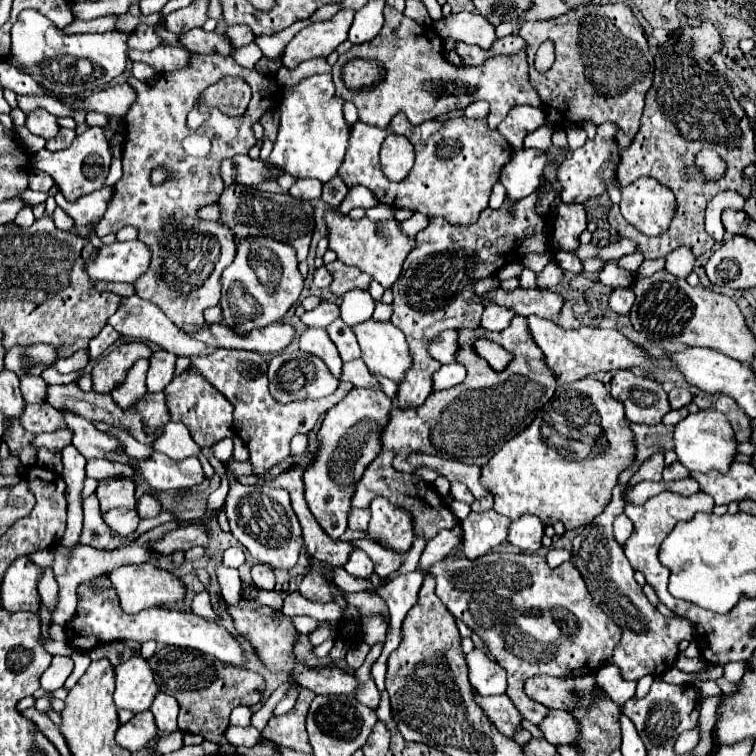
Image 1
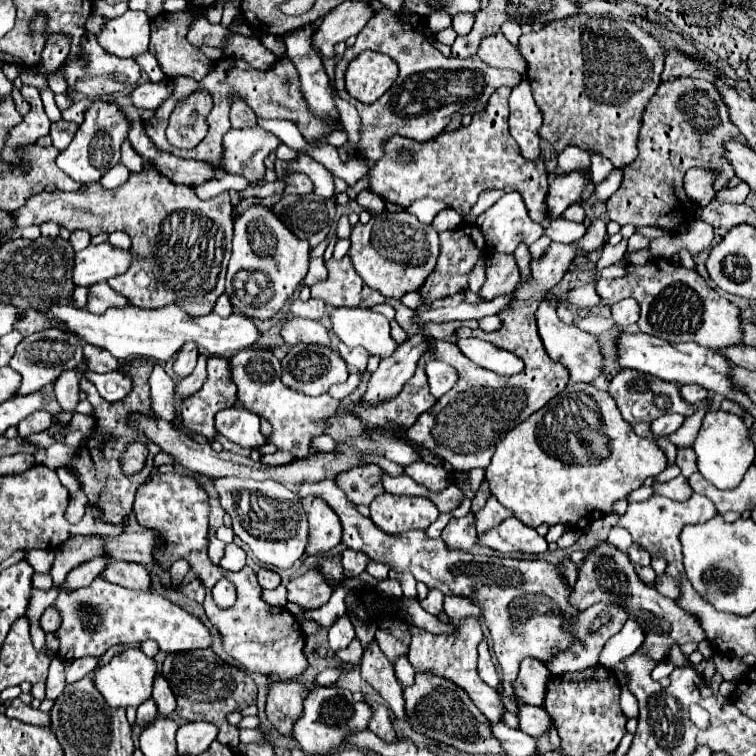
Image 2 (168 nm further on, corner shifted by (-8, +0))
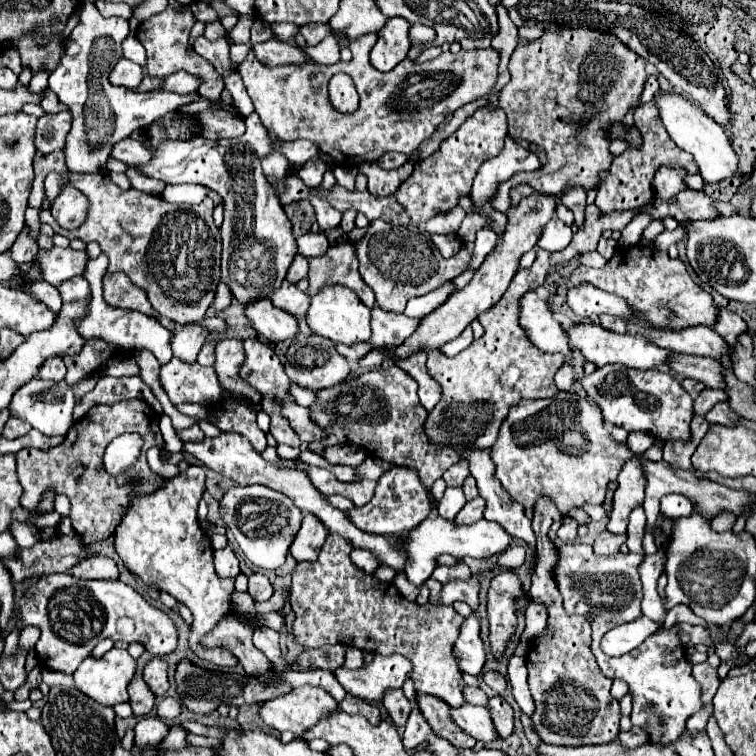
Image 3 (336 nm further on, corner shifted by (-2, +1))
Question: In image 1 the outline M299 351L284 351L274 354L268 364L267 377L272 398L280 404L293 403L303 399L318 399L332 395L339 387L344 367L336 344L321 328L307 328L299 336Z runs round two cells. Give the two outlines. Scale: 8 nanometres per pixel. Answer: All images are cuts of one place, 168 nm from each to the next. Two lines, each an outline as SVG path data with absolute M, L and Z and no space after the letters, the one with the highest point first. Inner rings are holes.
M307 328L296 339L301 351L322 359L324 364L328 366L330 374L341 380L345 362L341 360L340 352L337 352L336 344L333 344L327 330Z
M284 351L274 354L268 364L267 377L272 398L280 404L293 403L303 399L318 399L332 395L341 380L333 377L328 366L319 357L304 351Z

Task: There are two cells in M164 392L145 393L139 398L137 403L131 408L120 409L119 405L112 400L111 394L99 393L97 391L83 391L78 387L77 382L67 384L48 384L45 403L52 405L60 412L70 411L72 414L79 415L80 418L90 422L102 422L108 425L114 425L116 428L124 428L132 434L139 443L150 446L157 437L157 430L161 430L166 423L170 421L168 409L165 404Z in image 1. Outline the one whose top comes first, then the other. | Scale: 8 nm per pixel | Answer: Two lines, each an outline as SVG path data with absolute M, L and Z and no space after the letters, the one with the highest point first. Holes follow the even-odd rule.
M77 382L67 384L48 384L46 391L45 403L52 405L60 412L70 411L72 414L79 415L80 418L90 422L102 422L108 425L114 425L116 428L124 428L132 434L139 443L150 446L153 443L153 438L145 434L143 422L137 413L130 413L124 409L120 409L119 405L112 400L111 394L99 393L97 391L83 391L78 387Z
M146 392L131 408L126 408L127 412L137 413L141 417L145 434L153 439L158 435L157 430L161 430L170 421L165 400L164 392Z

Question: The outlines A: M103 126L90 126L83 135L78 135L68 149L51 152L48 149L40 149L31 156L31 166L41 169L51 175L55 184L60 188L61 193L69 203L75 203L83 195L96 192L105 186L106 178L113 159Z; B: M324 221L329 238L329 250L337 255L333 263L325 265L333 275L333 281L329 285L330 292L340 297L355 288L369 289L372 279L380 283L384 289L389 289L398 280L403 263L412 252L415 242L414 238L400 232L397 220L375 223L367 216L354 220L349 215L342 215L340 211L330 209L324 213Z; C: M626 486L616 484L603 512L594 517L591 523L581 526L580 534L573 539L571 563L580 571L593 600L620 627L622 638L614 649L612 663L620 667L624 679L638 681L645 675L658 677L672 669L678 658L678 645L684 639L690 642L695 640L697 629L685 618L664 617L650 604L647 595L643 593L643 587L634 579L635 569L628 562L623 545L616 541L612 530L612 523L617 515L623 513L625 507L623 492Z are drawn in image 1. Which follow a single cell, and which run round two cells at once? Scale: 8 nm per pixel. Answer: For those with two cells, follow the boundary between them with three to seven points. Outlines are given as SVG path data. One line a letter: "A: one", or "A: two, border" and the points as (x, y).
A: one
B: two, border (336, 258), (345, 264), (354, 265), (373, 278)
C: one

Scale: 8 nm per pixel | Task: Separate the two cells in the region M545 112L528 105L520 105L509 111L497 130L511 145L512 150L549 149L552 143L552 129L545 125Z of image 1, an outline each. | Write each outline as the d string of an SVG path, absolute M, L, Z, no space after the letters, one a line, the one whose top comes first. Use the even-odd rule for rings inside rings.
M520 105L509 111L497 130L511 145L512 150L523 149L523 141L528 133L545 125L545 112L528 105Z
M546 125L535 129L533 132L528 133L523 141L523 148L525 149L540 149L545 151L549 149L552 143L552 135L554 131L552 129L548 129Z

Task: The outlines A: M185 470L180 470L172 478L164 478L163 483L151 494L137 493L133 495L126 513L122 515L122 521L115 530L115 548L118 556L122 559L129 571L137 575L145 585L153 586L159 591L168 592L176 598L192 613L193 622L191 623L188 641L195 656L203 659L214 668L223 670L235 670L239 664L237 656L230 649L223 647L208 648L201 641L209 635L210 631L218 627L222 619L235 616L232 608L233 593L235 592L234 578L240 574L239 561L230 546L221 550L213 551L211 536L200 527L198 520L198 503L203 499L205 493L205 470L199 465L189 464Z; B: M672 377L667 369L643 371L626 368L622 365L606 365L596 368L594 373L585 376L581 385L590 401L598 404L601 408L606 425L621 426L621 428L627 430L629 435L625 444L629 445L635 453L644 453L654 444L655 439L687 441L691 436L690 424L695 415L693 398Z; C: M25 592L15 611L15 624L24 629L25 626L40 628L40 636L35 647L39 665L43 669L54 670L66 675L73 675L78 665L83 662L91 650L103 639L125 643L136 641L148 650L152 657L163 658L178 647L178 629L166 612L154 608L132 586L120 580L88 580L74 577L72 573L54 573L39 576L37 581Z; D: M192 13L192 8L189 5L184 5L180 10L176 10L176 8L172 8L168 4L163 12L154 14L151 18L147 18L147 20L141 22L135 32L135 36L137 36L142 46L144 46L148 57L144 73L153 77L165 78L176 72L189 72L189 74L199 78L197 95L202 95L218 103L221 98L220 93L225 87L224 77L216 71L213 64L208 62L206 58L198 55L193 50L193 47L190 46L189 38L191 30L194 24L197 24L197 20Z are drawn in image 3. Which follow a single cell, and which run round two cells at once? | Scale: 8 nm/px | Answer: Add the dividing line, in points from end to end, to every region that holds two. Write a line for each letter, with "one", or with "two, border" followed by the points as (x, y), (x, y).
A: two, border (213, 551), (214, 570), (221, 577), (231, 576), (233, 578)
B: two, border (629, 433), (635, 430), (647, 430), (655, 438)
C: one
D: one

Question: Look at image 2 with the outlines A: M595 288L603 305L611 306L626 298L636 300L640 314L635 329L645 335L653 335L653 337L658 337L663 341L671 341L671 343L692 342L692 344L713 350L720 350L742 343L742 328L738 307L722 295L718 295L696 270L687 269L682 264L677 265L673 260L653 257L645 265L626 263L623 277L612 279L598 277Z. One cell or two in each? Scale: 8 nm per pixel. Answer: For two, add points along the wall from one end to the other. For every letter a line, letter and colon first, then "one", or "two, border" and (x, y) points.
A: one

